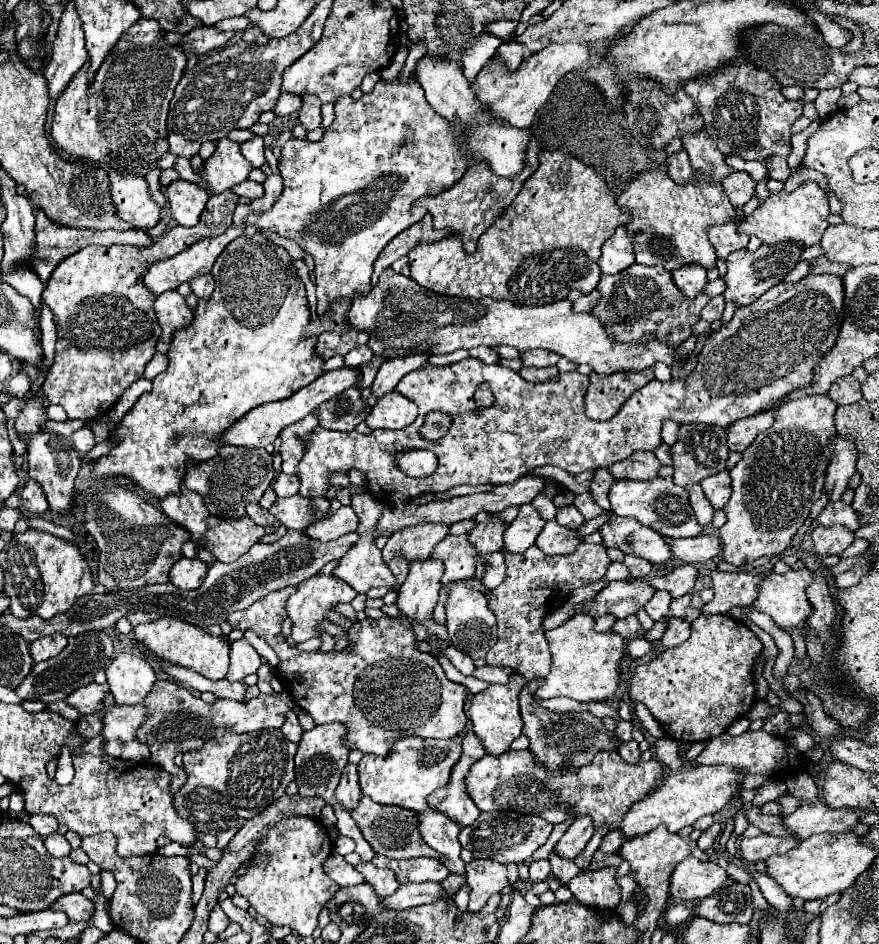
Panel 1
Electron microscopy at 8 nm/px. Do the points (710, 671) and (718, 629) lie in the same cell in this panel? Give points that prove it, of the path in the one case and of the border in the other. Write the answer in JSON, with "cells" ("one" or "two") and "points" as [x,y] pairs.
{"cells":"one","points":[[723,650]]}

